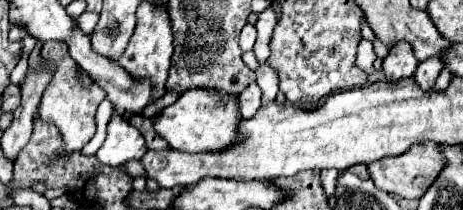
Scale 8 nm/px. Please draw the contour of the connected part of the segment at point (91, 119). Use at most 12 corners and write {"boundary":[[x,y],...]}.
{"boundary":[[65,42],[43,44],[55,62],[41,120],[55,124],[63,160],[95,134],[103,90],[83,88]]}

